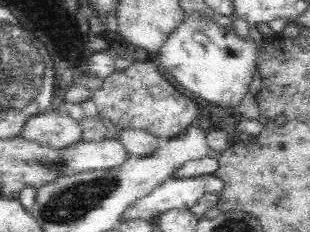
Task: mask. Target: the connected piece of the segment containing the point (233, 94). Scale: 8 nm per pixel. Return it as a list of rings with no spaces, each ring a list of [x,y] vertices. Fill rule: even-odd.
[[[193,17],[187,20],[178,30],[172,33],[167,45],[163,48],[160,61],[164,65],[165,73],[179,87],[192,94],[199,96],[206,101],[217,103],[219,107],[237,107],[242,96],[248,92],[252,76],[256,68],[258,49],[254,41],[245,41],[238,37],[234,30],[218,28],[204,17]]]

